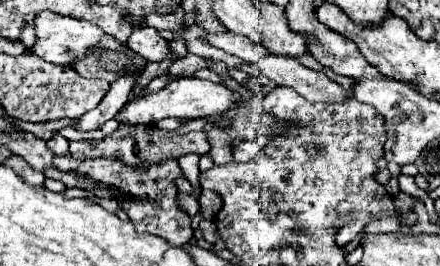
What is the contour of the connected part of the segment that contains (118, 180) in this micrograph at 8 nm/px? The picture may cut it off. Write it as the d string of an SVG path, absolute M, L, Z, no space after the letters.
M59 132L51 140L47 140L47 148L53 154L53 166L57 170L83 174L83 176L89 176L91 180L95 180L99 184L105 184L105 186L117 190L119 192L117 202L129 214L137 232L155 234L173 246L181 246L181 244L187 244L191 240L191 236L193 236L191 218L177 206L175 180L179 176L183 176L177 160L165 160L159 164L141 164L141 166L129 166L117 158L79 160L79 158L71 158L69 142Z

